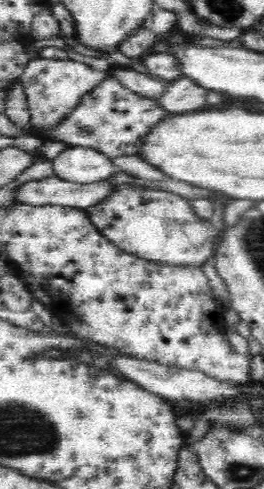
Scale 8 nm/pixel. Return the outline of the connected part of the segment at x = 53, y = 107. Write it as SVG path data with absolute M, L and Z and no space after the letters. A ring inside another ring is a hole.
M39 57L31 60L21 75L21 82L26 92L33 129L38 130L38 134L48 134L48 130L54 129L66 114L70 114L80 104L80 99L91 89L95 89L106 77L109 75L71 59Z

